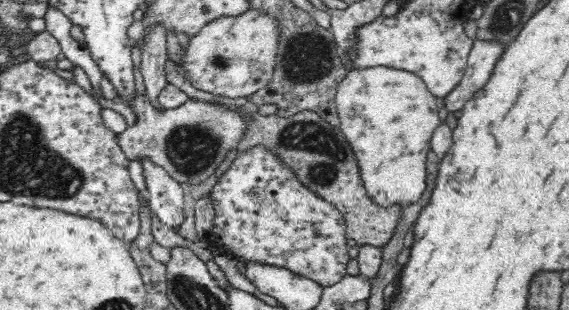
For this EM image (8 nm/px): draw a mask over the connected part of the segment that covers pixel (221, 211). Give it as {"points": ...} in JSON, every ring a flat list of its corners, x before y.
{"points":[[254,146,248,152,240,150,240,156,236,156,236,162,232,162,232,166,220,176,210,196,216,215,212,231,204,239,209,242,209,247,225,250,238,259,288,267,319,282,323,287,332,286,347,275,346,265,350,257,341,214,332,204,301,186,283,162,261,146]]}

